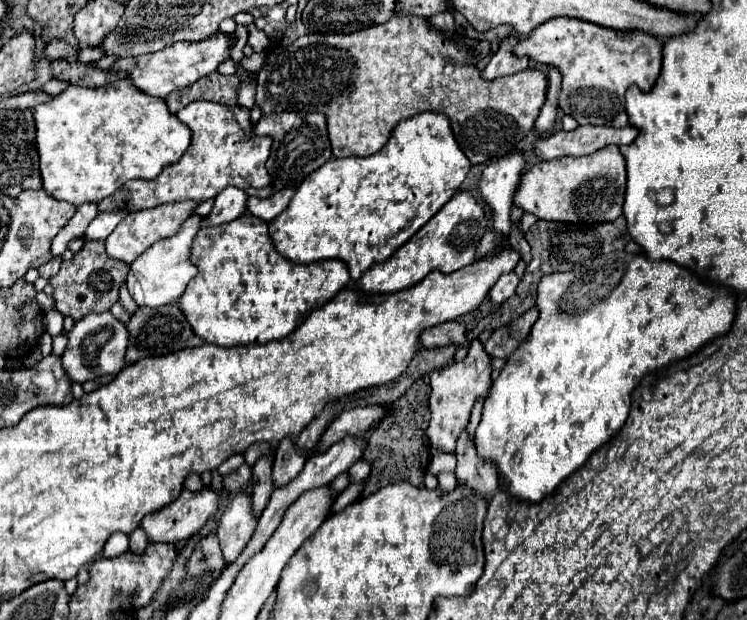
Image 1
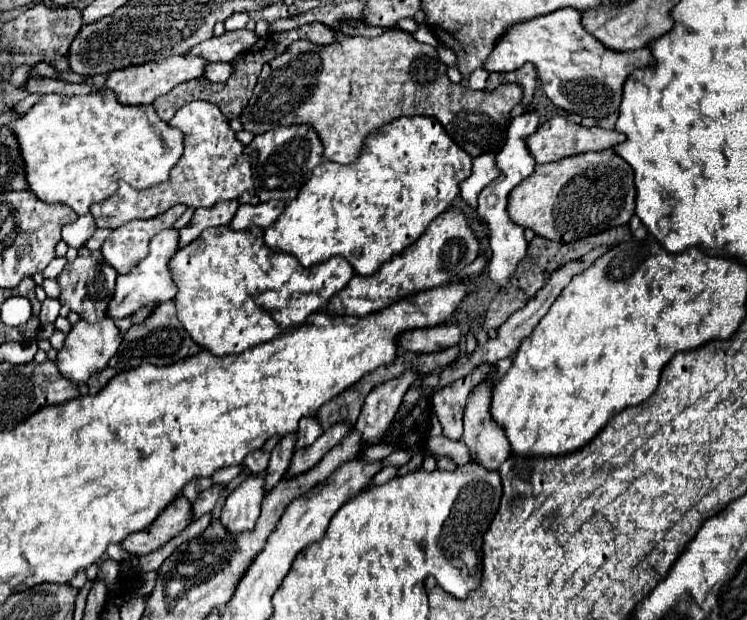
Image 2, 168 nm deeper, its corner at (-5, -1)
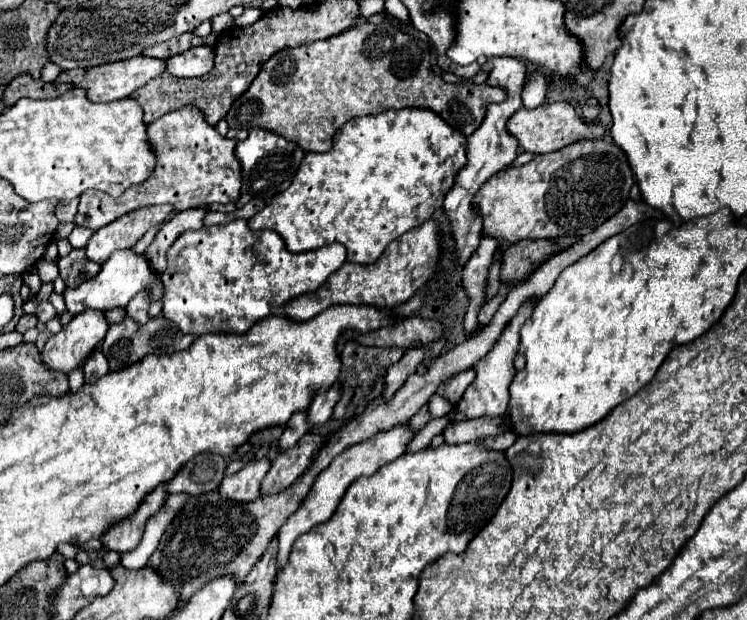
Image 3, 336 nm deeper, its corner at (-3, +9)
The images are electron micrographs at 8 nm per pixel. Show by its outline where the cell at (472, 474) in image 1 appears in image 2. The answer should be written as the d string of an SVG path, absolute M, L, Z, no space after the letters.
M485 380L475 388L475 394L467 400L465 406L465 432L461 440L467 444L473 462L481 464L487 470L499 470L503 460L511 456L509 442L505 432L493 422L489 414L491 404L491 380Z

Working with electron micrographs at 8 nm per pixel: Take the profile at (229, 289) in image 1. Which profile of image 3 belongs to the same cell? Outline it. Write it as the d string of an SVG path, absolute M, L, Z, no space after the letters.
M233 220L223 226L203 226L183 232L167 250L167 270L163 272L163 310L161 314L173 320L181 332L201 336L207 332L247 332L255 322L279 314L281 308L307 292L315 292L323 282L343 266L347 252L341 244L325 244L317 250L293 254L285 248L281 236L273 230L249 230L245 220Z

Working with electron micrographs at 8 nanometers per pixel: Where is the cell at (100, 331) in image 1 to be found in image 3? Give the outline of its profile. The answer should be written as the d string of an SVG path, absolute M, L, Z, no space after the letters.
M85 310L59 332L49 336L41 350L41 362L55 372L69 374L75 368L81 368L95 346L101 344L109 324L99 310Z

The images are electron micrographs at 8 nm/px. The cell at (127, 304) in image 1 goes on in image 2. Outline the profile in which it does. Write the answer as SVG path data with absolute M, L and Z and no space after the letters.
M173 206L171 210L151 220L133 220L127 222L123 228L113 230L101 248L103 258L119 274L129 274L129 270L133 270L137 262L143 260L143 256L147 256L151 238L159 234L159 230L173 226L185 210L187 206Z

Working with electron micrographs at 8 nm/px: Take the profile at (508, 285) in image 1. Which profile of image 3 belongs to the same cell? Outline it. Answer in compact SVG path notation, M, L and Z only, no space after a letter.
M541 70L531 72L529 80L523 86L523 106L527 108L535 108L539 104L543 104L545 100L545 90L547 90L547 76Z

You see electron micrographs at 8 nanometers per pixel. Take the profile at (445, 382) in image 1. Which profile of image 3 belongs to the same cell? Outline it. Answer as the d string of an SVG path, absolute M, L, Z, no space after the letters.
M473 368L463 370L461 374L457 374L457 376L449 378L449 380L445 380L445 382L439 386L437 394L439 394L439 396L445 396L451 404L457 404L457 402L461 400L463 392L467 390L467 386L469 386L473 380L475 380L475 370L473 370Z

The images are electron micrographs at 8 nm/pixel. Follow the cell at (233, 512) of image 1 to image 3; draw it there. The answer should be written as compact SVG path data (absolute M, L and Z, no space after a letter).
M259 458L259 460L251 460L249 464L245 464L239 472L235 472L233 476L225 476L219 492L223 498L231 498L235 502L251 502L259 496L259 486L265 478L265 474L269 472L271 462L269 458Z

